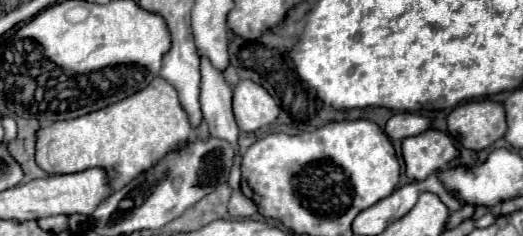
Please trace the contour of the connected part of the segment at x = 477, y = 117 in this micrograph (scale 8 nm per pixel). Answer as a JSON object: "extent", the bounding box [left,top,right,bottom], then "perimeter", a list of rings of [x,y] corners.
{"extent":[447,100,507,150],"perimeter":[[[469,100],[447,116],[449,134],[469,150],[483,150],[507,132],[505,108],[493,100]]]}

